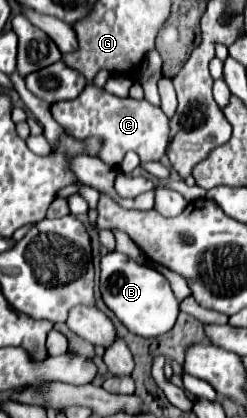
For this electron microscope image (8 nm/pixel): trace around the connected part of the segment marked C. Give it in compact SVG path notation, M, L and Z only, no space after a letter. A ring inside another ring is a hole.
M95 85L85 87L85 91L71 99L51 105L53 119L67 129L75 139L85 137L101 137L105 141L101 161L117 167L127 151L135 151L141 161L159 161L165 155L165 149L169 145L169 117L151 103L137 101L137 99L119 99L107 93L105 89L99 89Z

